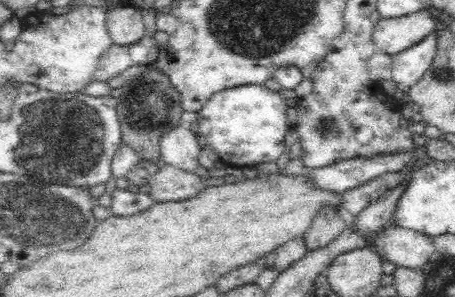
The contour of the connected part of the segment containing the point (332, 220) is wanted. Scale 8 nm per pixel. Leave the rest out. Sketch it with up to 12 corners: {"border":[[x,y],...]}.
{"border":[[324,205],[304,235],[307,249],[322,248],[342,232],[338,205]]}

